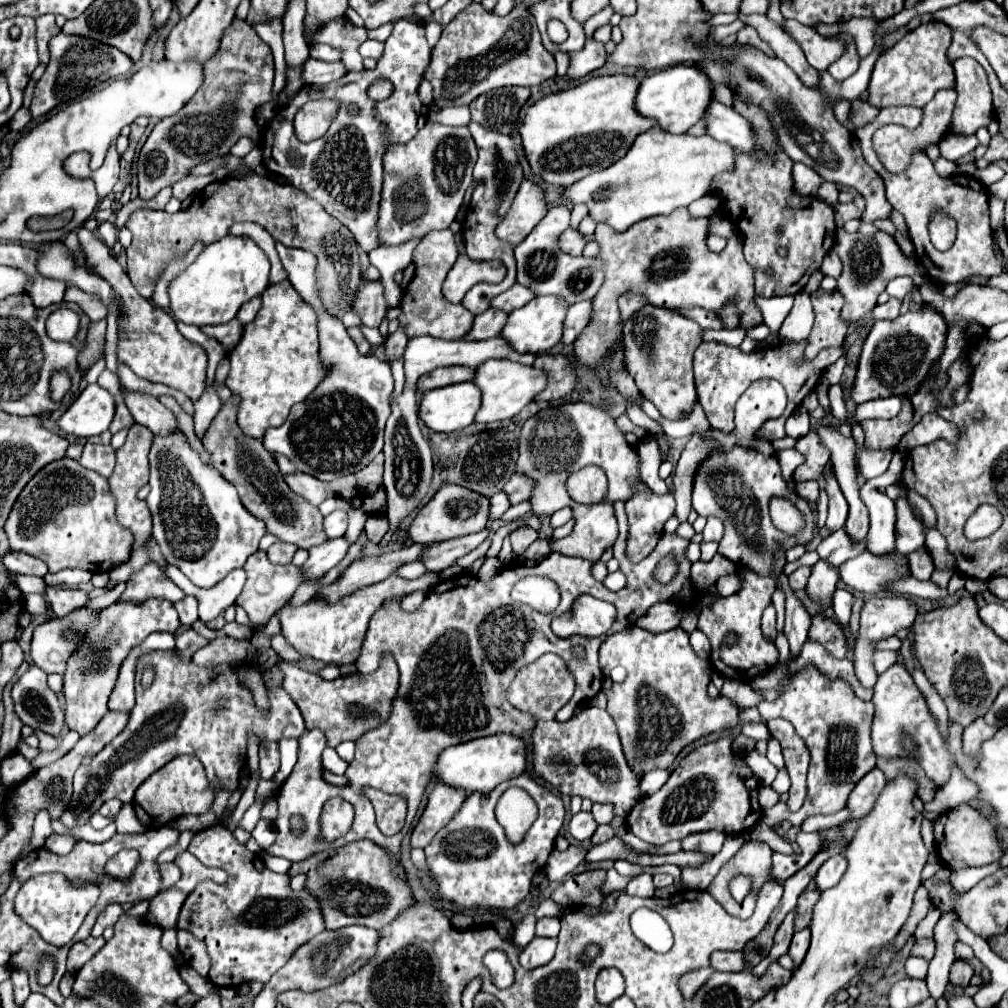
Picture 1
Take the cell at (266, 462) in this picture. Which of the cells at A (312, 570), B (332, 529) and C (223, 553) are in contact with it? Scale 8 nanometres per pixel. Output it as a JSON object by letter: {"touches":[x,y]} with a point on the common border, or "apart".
{"A":{"touches":[318,544]},"B":{"touches":[323,528]},"C":{"touches":[239,496]}}

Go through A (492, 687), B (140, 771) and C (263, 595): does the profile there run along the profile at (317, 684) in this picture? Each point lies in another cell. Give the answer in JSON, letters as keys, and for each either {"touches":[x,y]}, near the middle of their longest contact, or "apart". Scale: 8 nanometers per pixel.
{"A":{"touches":[396,688]},"B":{"touches":[296,705]},"C":"apart"}

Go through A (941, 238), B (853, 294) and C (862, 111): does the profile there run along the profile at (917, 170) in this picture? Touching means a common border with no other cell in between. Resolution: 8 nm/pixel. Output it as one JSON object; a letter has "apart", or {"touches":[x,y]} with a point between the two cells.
{"A":{"touches":[929,236]},"B":{"touches":[922,268]},"C":{"touches":[869,121]}}

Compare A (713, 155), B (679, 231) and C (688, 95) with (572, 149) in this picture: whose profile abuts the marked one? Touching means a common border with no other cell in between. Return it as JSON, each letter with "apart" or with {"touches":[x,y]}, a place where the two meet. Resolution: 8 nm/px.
{"A":{"touches":[614,162]},"B":"apart","C":{"touches":[638,110]}}

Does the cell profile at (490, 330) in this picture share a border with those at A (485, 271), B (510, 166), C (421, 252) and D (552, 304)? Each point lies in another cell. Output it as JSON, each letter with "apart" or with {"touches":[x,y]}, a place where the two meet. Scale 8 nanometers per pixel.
{"A":"apart","B":{"touches":[493,307]},"C":{"touches":[471,327]},"D":{"touches":[504,325]}}

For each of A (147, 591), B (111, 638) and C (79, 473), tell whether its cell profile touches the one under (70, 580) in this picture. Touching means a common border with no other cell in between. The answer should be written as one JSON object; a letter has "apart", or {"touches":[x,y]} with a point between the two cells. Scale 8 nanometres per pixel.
{"A":"apart","B":"apart","C":{"touches":[72,567]}}

